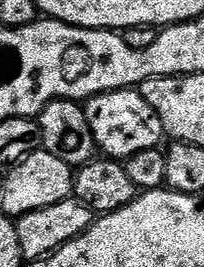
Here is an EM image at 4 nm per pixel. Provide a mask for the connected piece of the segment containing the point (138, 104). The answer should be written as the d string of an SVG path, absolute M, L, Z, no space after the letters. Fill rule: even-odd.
M124 88L118 92L104 92L91 97L84 109L87 114L87 126L91 126L94 142L110 160L124 162L129 157L139 154L139 150L161 148L161 140L166 139L163 122L159 122L159 114L155 114L155 110L147 106L140 91Z

